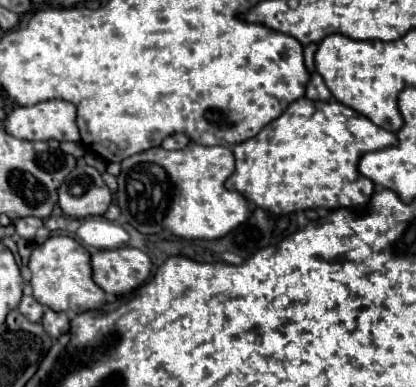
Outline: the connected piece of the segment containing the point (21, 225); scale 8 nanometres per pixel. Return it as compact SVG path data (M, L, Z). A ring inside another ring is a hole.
M22 217L16 221L16 233L24 239L34 237L40 227L42 227L42 219L36 219L36 217Z

